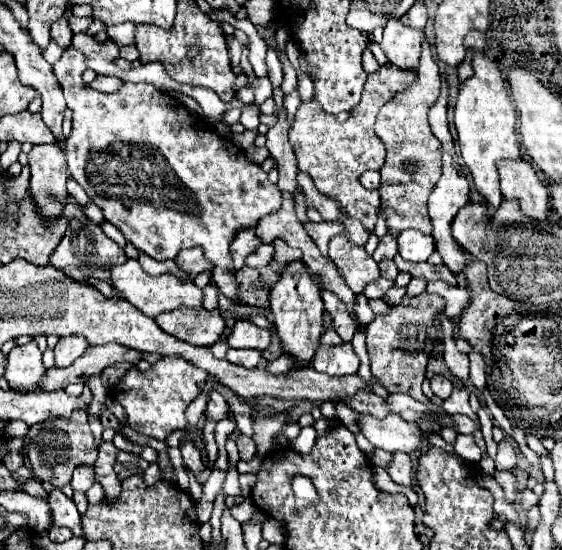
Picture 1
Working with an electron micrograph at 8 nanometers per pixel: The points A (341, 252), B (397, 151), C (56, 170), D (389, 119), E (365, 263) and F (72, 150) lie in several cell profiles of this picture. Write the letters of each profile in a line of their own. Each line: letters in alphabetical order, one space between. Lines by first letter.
A E
B D
C
F

